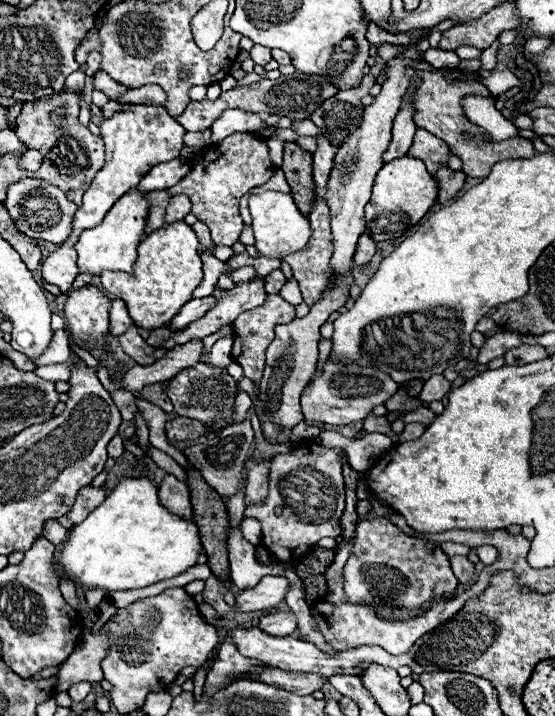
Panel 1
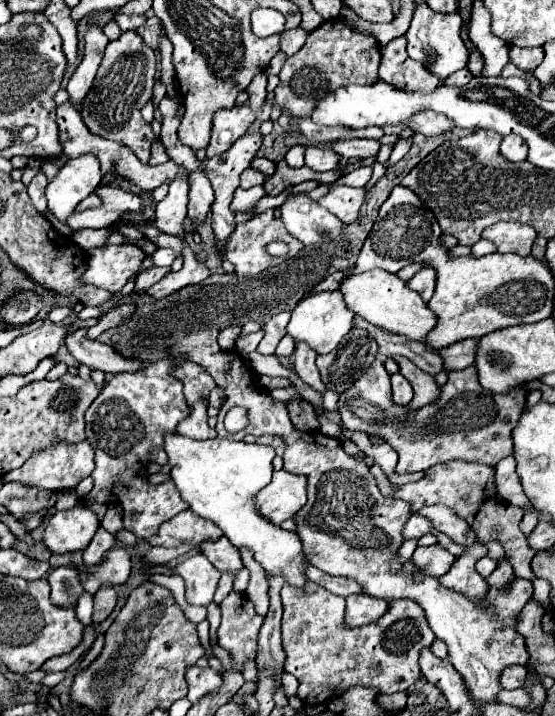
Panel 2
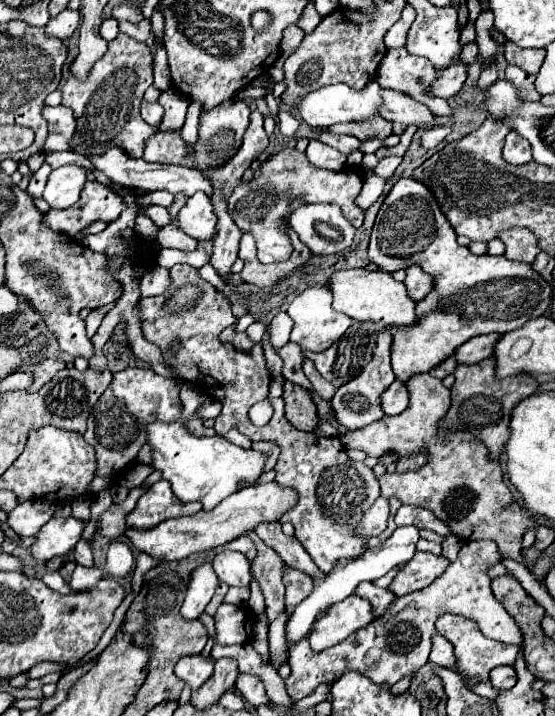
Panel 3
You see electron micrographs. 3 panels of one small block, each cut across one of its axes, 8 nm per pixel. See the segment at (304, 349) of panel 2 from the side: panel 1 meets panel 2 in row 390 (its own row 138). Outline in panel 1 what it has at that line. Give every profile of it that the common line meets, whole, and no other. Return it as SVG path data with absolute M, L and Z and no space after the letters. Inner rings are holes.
M318 136L318 150L312 154L312 158L314 158L314 182L320 192L328 182L334 154L336 154L336 148L324 136Z

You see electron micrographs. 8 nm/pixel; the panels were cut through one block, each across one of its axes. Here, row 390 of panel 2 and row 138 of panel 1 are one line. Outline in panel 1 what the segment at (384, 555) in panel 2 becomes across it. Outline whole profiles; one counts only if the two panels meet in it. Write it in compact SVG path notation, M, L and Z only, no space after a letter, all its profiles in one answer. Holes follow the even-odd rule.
M234 132L226 136L216 146L200 152L192 158L192 172L180 180L180 184L172 186L168 192L174 194L188 194L192 196L192 212L208 224L212 232L212 240L216 244L232 246L244 226L240 216L240 198L256 186L266 184L278 168L268 158L268 144L264 138L256 136L254 132Z

